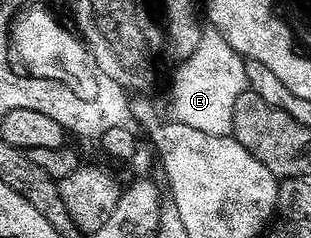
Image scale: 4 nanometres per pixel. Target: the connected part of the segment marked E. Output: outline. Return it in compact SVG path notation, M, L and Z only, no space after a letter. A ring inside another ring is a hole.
M207 28L201 40L197 40L197 48L193 48L191 55L179 66L171 82L173 98L170 117L198 131L209 132L210 135L230 135L233 128L233 104L237 104L237 96L248 89L243 55L234 50L229 40L221 37L218 30Z

